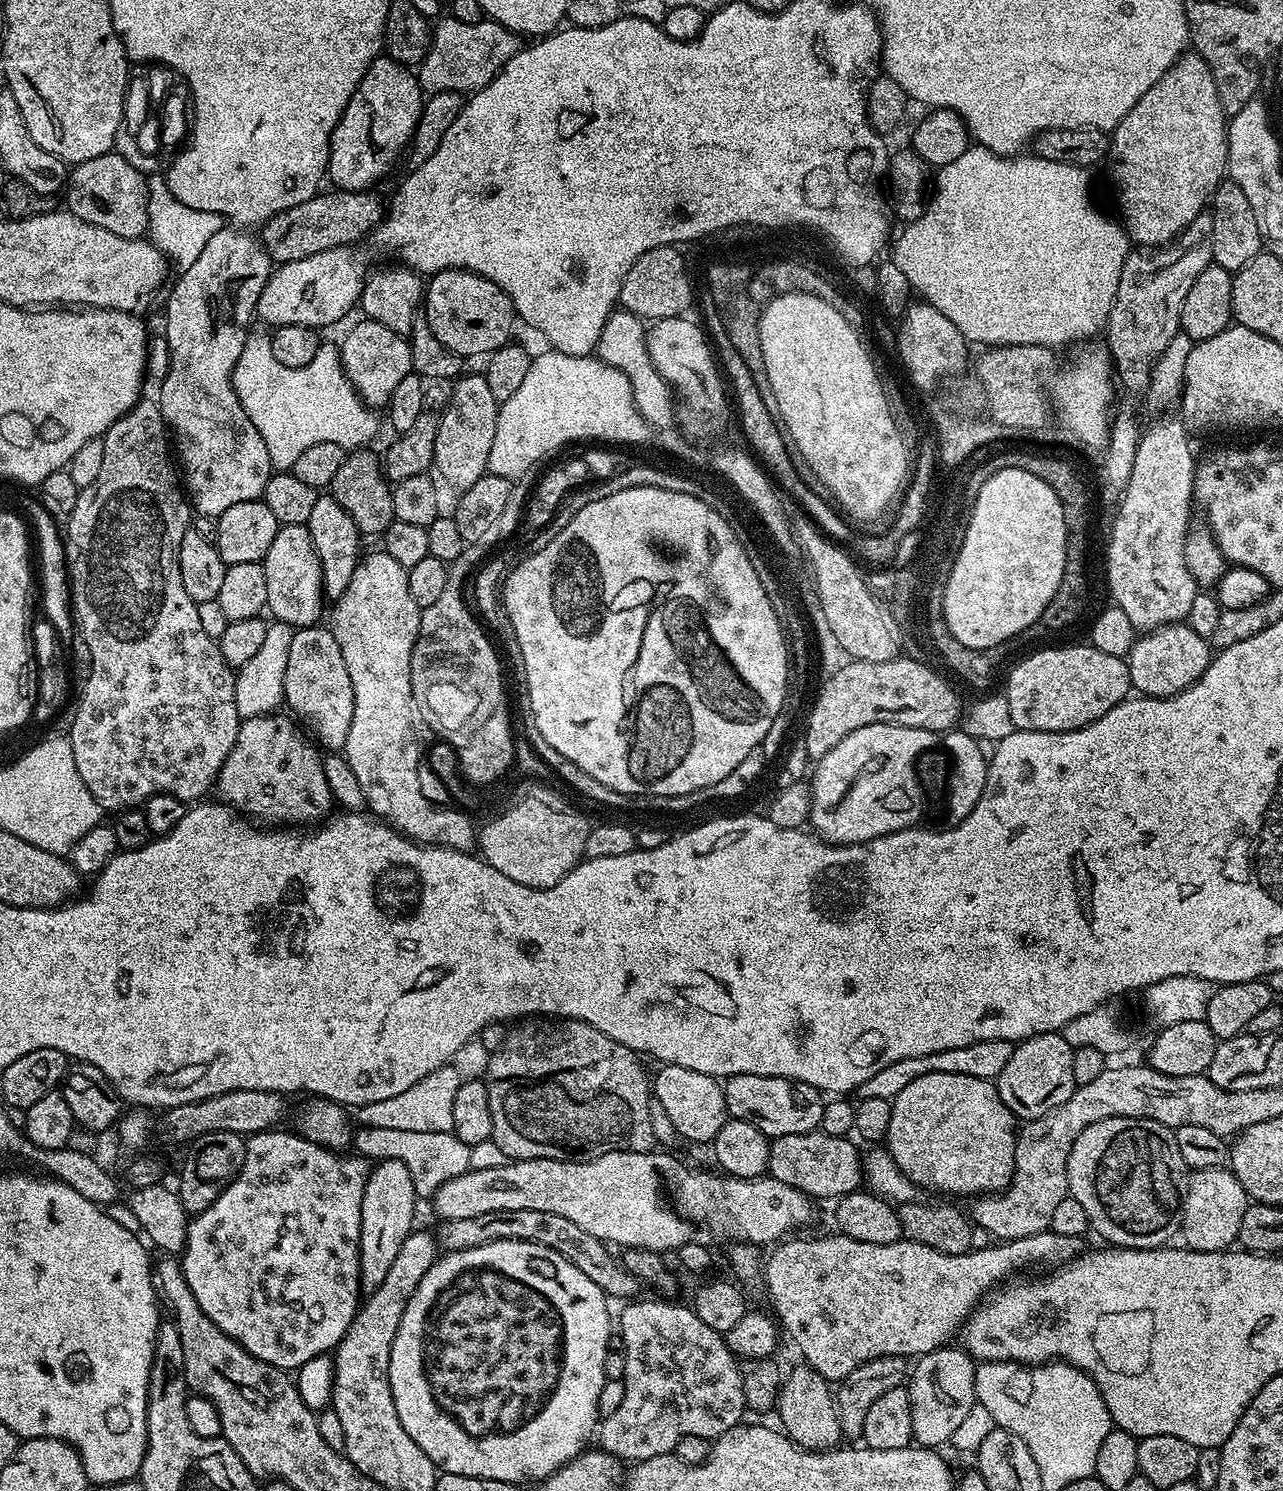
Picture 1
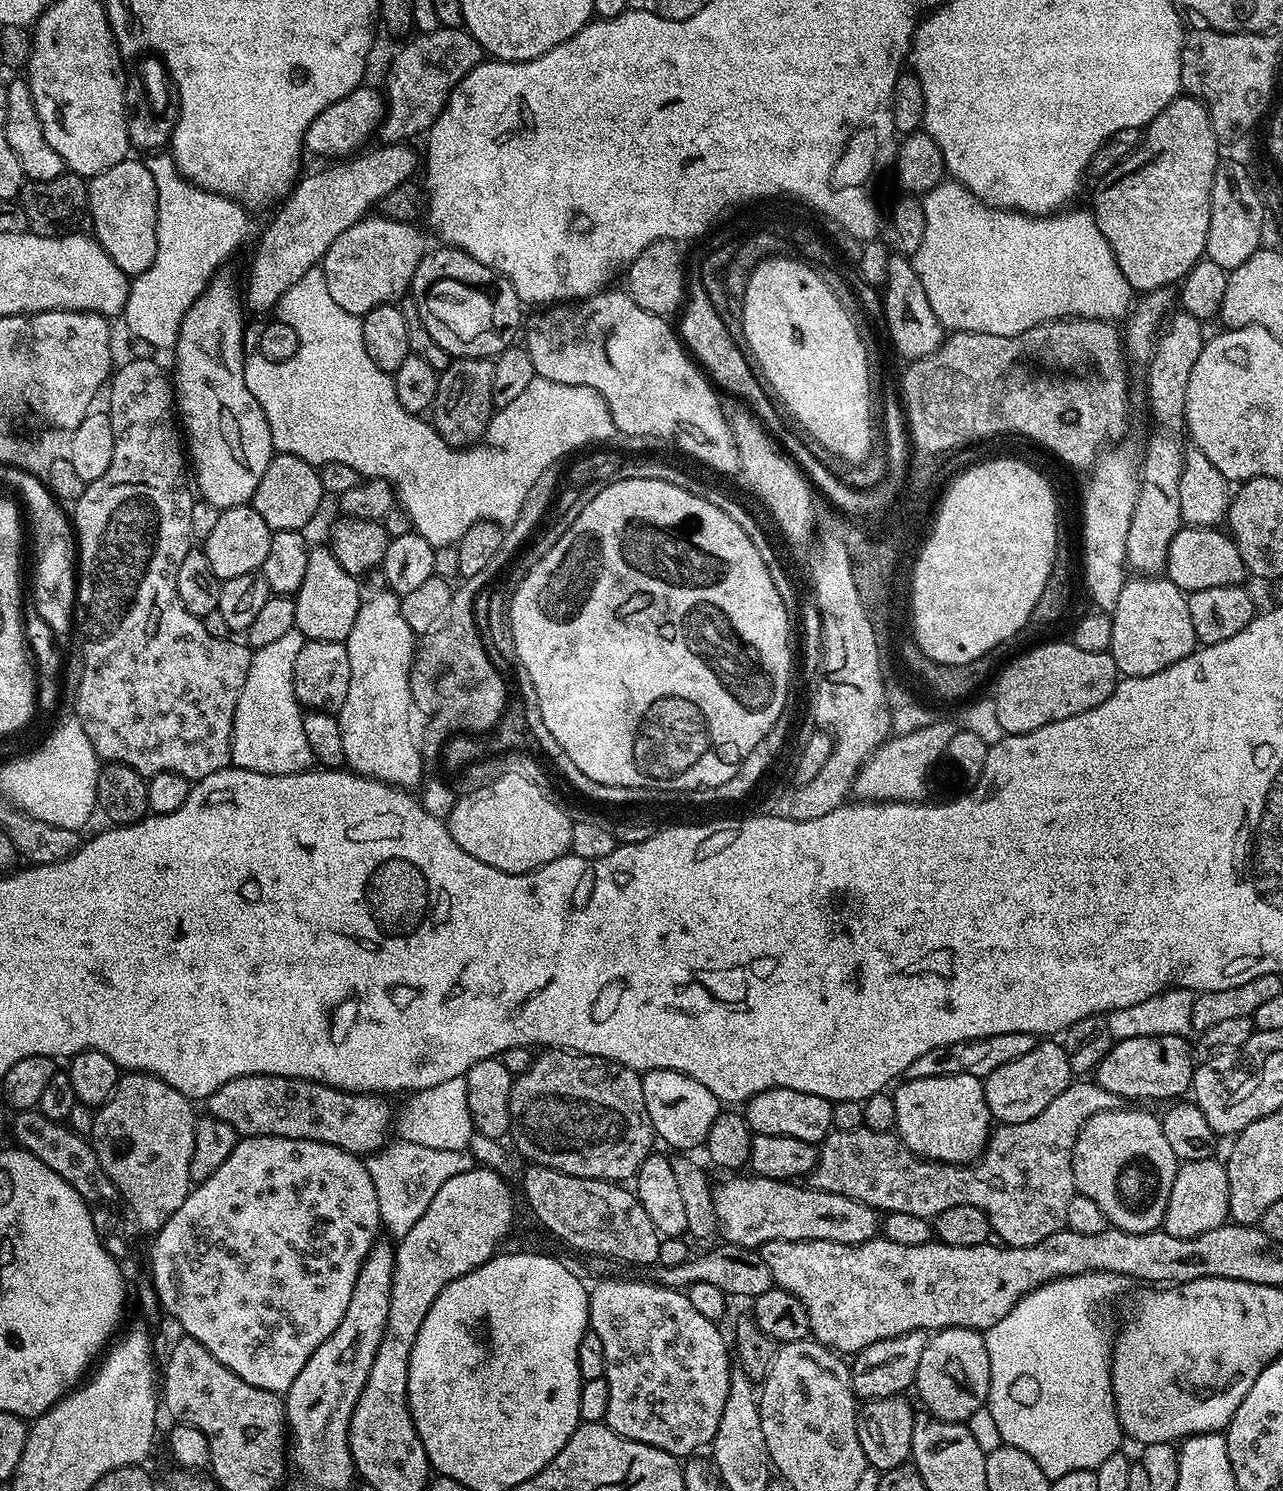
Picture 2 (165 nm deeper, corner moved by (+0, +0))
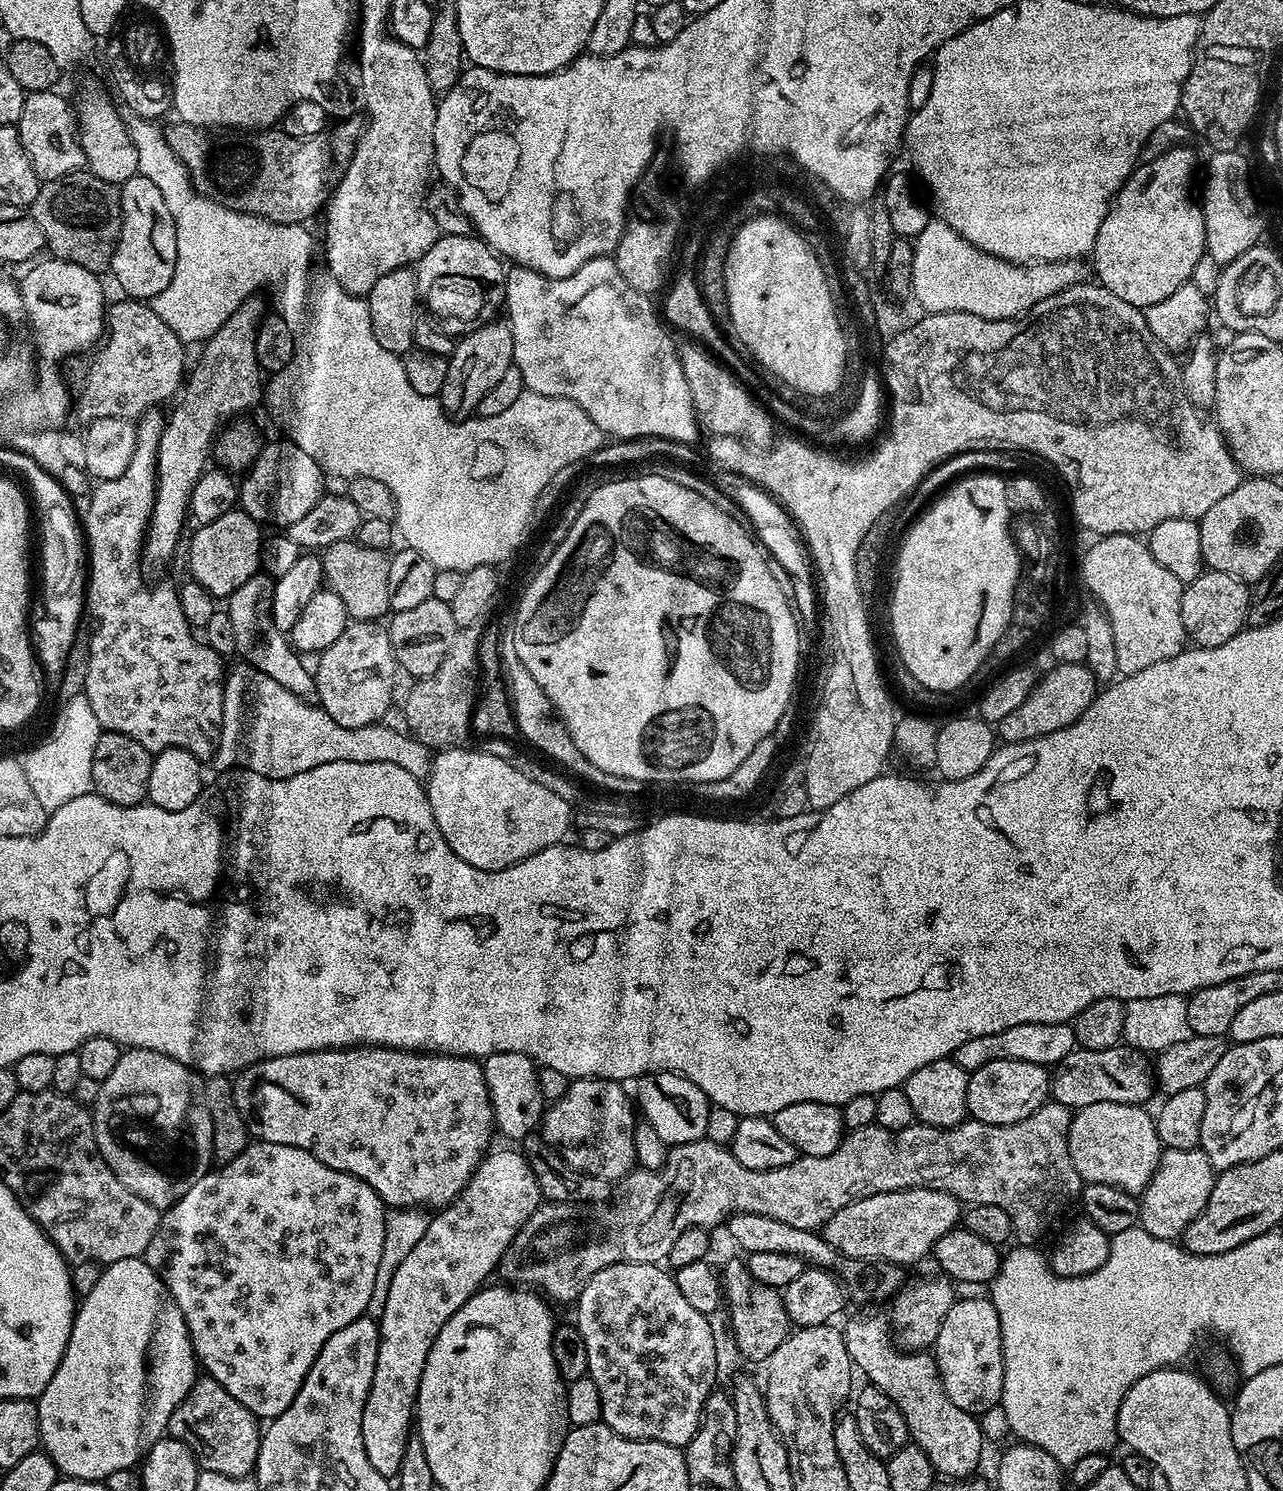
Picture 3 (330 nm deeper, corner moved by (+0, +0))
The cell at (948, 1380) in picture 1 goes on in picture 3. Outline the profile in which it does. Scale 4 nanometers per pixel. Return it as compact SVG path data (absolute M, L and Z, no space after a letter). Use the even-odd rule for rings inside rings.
M980 1296L957 1299L950 1306L950 1314L946 1314L946 1322L942 1322L942 1330L938 1330L934 1355L942 1386L946 1386L946 1394L950 1394L950 1402L954 1402L958 1410L979 1414L999 1405L1004 1355L998 1310L991 1299L984 1297L983 1300Z

